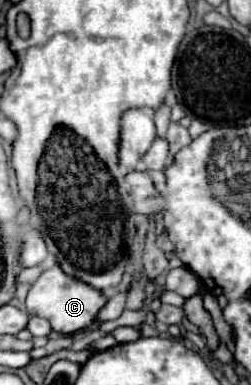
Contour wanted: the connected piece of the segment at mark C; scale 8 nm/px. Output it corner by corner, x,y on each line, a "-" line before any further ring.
53,265
51,269
43,271
41,277
33,283
33,287
27,293
25,305
27,305
29,315
39,315
51,323
53,331
69,335
69,333
89,327
95,321
97,311
105,305
105,297
93,287
65,275
59,265

